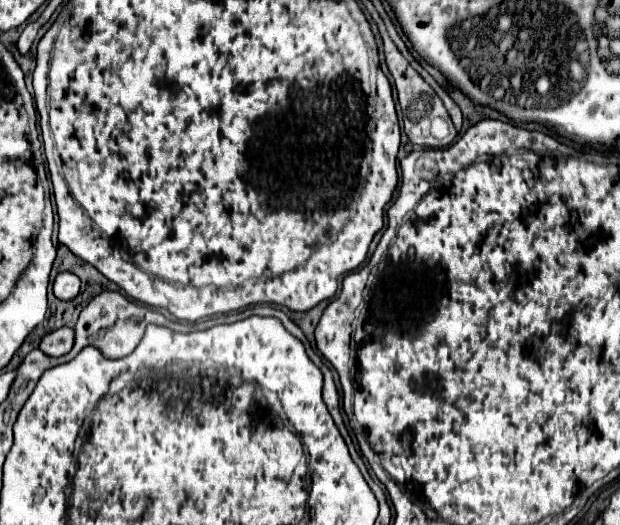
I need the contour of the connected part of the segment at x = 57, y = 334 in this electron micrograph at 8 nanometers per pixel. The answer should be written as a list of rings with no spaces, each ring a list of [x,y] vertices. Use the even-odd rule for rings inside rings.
[[[70,327],[56,329],[48,335],[44,335],[44,339],[40,341],[40,349],[50,357],[66,355],[72,349],[72,345],[74,345],[74,329],[70,329]]]

